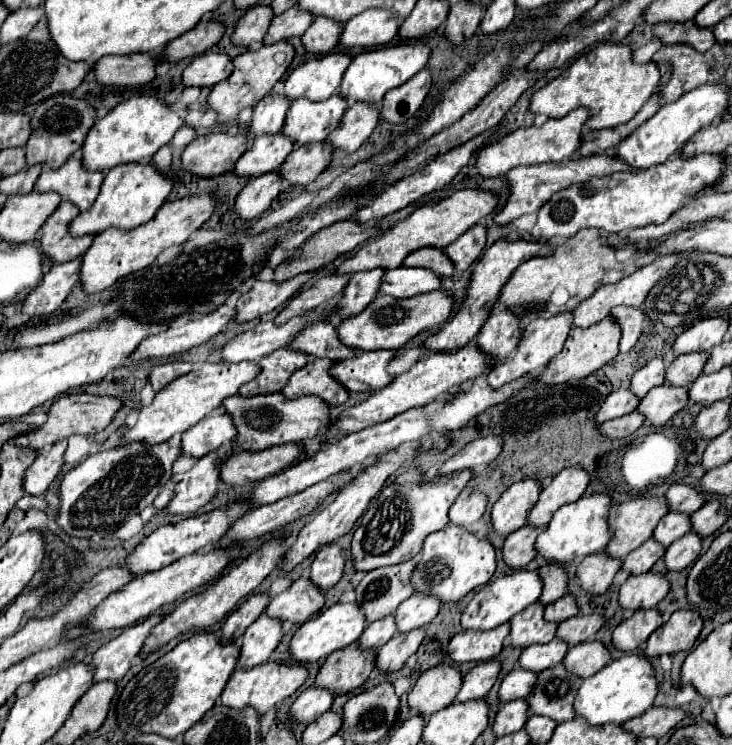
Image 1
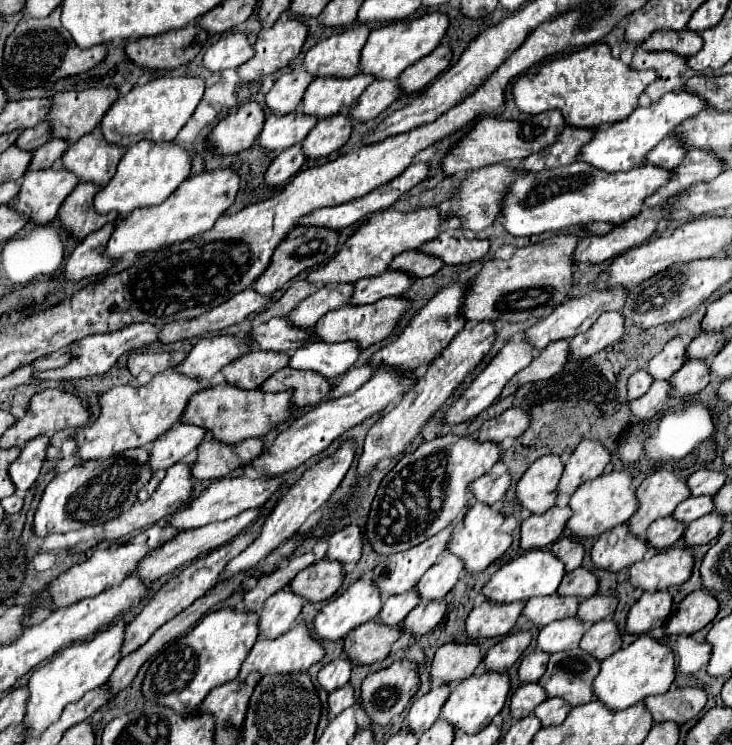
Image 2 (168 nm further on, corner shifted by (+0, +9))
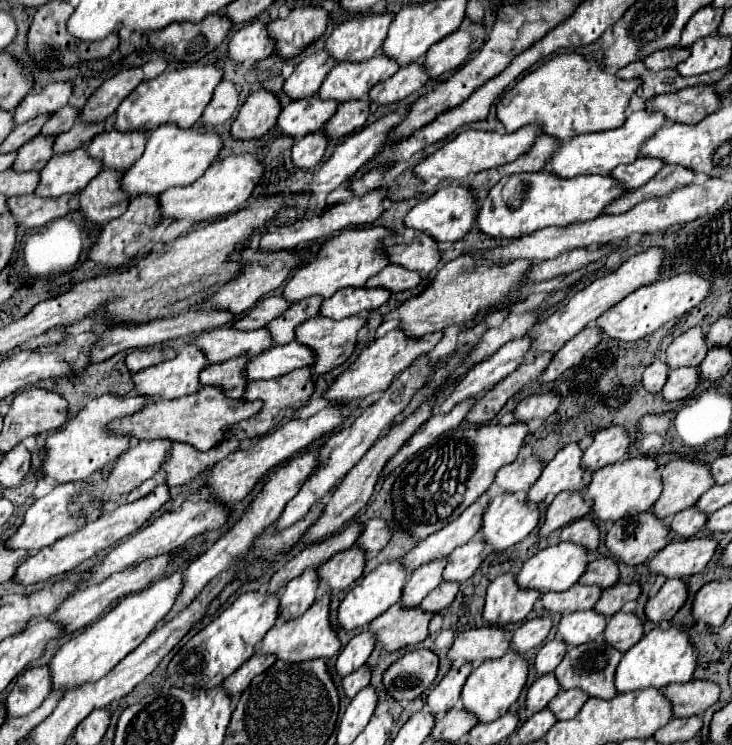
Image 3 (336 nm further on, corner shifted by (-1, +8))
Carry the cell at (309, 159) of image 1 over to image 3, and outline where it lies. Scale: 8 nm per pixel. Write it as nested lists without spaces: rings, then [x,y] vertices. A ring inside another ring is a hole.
[[[350,100],[348,104],[340,104],[332,120],[326,124],[324,132],[330,140],[340,140],[350,132],[362,128],[370,114],[370,100]]]

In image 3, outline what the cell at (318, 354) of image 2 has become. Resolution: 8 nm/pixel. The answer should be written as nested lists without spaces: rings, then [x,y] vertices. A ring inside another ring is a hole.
[[[292,340],[284,346],[270,346],[262,354],[250,358],[244,368],[244,376],[248,382],[270,380],[304,366],[312,366],[312,352],[308,352],[308,348]]]

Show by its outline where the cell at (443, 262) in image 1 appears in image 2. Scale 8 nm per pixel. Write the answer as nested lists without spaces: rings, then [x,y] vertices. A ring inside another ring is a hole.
[[[411,249],[411,251],[399,253],[391,261],[389,269],[409,271],[415,277],[429,277],[429,275],[437,273],[441,267],[443,267],[443,261],[439,261],[439,257],[431,257],[419,249]]]

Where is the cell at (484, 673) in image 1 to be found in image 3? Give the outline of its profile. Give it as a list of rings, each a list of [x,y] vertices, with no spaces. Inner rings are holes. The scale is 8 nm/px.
[[[548,616],[526,620],[526,624],[522,624],[512,634],[512,648],[520,654],[530,654],[546,640],[546,636],[550,634],[550,628],[552,628],[552,620]]]

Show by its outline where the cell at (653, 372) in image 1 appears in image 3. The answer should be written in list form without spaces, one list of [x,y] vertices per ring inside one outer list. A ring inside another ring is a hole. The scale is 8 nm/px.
[[[694,326],[688,332],[680,334],[666,350],[666,364],[670,368],[682,368],[682,366],[700,366],[700,362],[706,358],[710,346],[706,342],[706,334],[702,326]]]

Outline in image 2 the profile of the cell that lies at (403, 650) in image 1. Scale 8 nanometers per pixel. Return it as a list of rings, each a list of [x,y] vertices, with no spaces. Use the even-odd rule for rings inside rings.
[[[445,601],[439,603],[419,603],[401,623],[401,633],[411,633],[413,637],[421,637],[429,633],[445,615]]]

